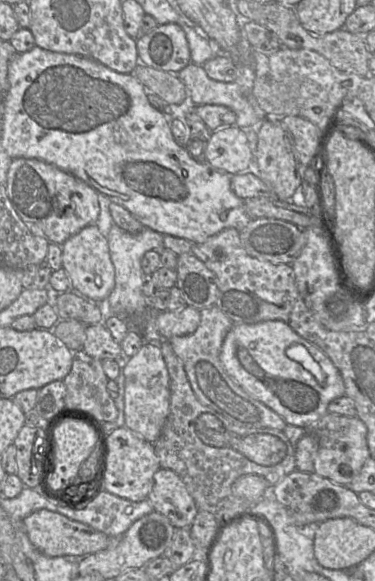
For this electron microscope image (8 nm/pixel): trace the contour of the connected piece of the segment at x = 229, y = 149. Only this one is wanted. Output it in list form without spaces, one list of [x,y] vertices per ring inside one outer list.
[[[237,125],[211,133],[204,161],[216,170],[235,175],[248,169],[253,160],[246,131]]]

